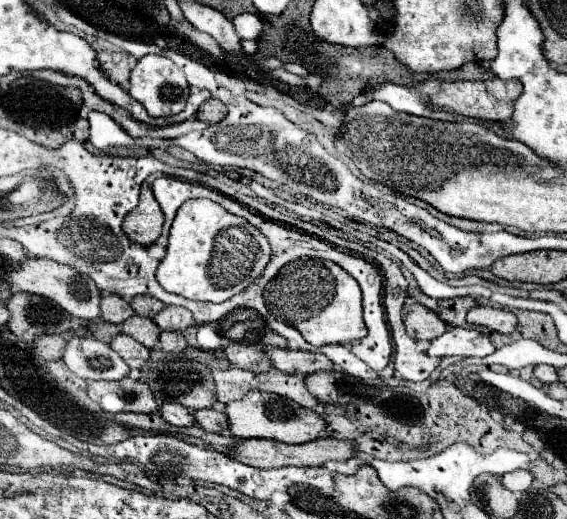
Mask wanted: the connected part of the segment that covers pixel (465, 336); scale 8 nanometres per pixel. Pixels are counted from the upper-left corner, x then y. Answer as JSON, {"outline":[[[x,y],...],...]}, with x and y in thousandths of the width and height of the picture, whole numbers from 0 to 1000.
{"outline":[[[790,628],[790,636],[765,651],[758,659],[758,686],[861,686],[875,671],[864,659],[861,647],[843,640],[840,632],[801,632]]]}

